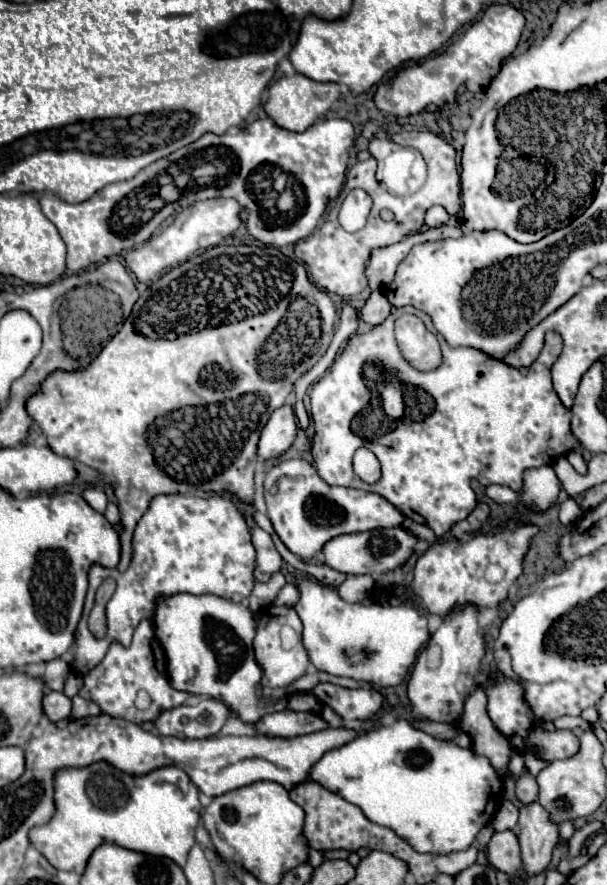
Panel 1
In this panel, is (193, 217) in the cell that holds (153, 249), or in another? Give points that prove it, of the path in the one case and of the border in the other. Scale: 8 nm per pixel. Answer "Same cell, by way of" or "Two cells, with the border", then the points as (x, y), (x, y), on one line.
Same cell, by way of (181, 237)

